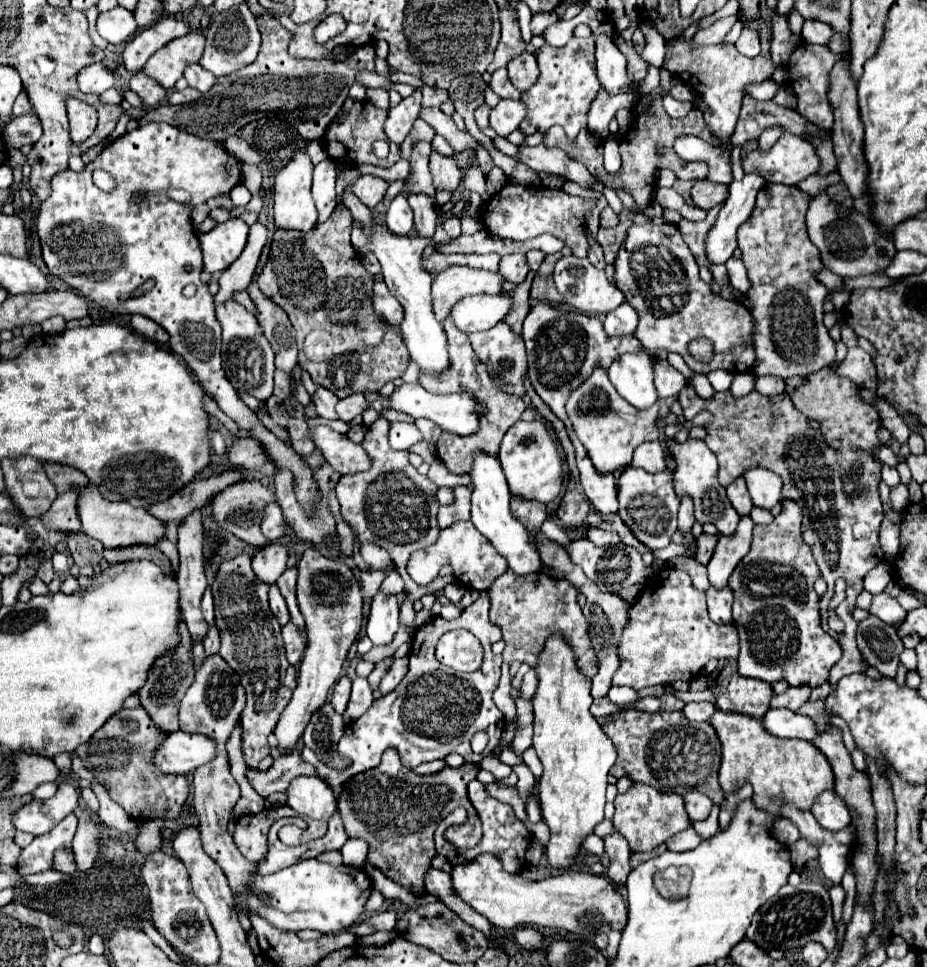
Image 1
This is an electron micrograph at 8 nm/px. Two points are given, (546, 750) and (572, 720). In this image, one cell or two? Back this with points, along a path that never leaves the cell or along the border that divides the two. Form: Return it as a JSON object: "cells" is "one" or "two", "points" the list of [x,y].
{"cells":"one","points":[[557,735]]}

